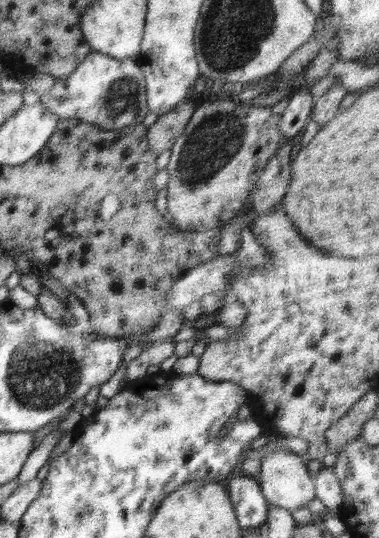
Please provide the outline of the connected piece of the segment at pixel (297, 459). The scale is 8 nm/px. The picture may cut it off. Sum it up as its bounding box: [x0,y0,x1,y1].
[259,450,315,512]

